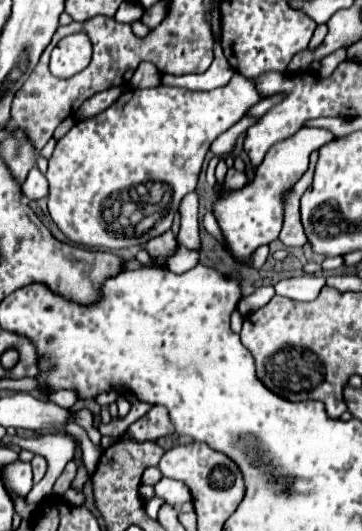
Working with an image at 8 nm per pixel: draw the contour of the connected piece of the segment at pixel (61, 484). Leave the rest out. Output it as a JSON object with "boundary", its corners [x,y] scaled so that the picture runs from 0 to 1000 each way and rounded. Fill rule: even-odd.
{"boundary":[[[193,866],[193,874],[182,874],[177,889],[160,896],[160,904],[155,904],[155,911],[149,911],[149,927],[171,934],[171,930],[199,915],[210,889],[215,889],[215,878],[204,874],[204,866]]]}

